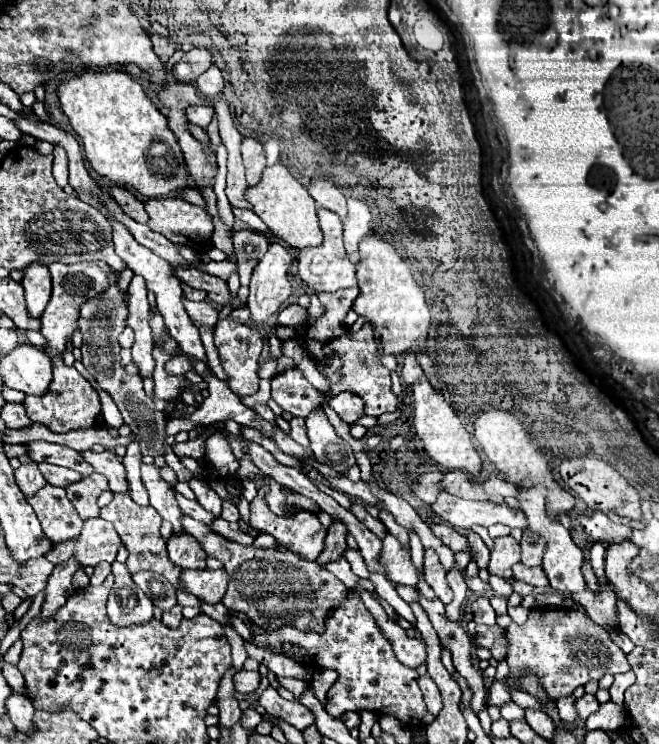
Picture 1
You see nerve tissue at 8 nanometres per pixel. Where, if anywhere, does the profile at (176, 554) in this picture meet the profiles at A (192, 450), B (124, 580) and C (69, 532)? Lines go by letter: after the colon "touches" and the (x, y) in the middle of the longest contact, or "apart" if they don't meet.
A: apart
B: apart
C: apart

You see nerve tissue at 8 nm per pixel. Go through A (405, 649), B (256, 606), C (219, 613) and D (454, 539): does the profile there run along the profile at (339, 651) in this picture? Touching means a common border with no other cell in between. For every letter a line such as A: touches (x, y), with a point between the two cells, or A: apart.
A: touches (380, 631)
B: touches (303, 630)
C: apart
D: apart

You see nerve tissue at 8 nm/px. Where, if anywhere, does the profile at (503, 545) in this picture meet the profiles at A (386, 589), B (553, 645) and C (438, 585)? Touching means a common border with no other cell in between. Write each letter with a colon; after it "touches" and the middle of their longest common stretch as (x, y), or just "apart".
A: apart
B: apart
C: apart

